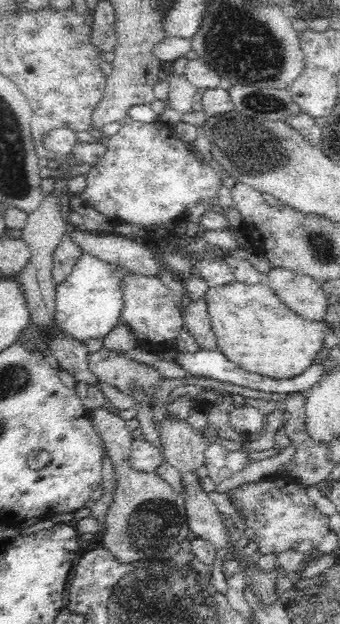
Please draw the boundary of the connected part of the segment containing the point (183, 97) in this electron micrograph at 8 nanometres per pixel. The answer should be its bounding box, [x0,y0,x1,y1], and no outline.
[163,71,201,114]

